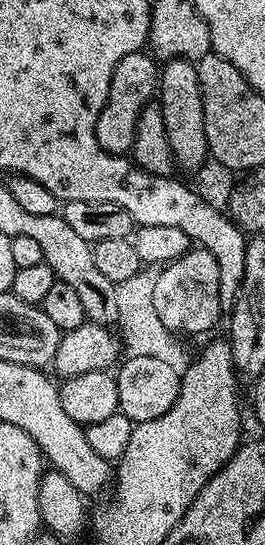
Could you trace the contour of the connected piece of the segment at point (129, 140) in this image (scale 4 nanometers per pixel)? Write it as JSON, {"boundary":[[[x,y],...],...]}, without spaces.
{"boundary":[[[148,52],[132,53],[119,59],[119,67],[115,67],[115,75],[111,75],[111,91],[107,95],[107,103],[95,127],[99,147],[103,147],[108,153],[128,154],[133,148],[141,113],[154,100],[158,89],[159,65]]]}

